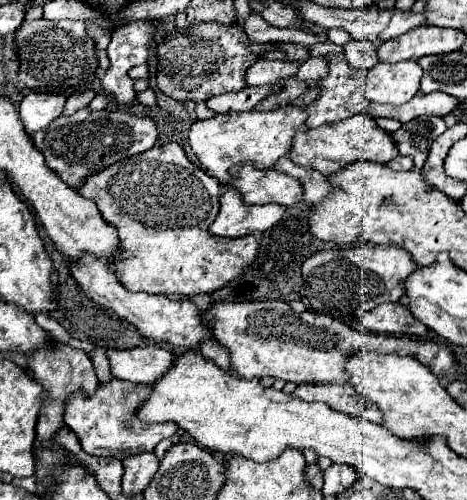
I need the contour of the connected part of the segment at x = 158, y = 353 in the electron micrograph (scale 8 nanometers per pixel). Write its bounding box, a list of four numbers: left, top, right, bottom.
[108,347,174,383]

